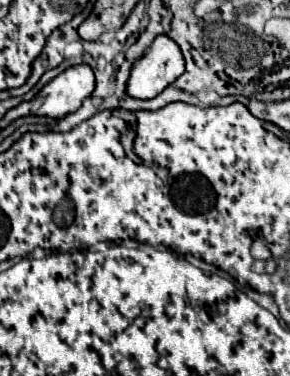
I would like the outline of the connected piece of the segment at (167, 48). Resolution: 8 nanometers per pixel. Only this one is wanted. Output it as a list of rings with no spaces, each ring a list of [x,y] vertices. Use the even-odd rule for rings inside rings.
[[[157,35],[147,51],[133,63],[127,79],[127,95],[135,99],[151,99],[159,95],[185,71],[179,45],[167,35]]]

